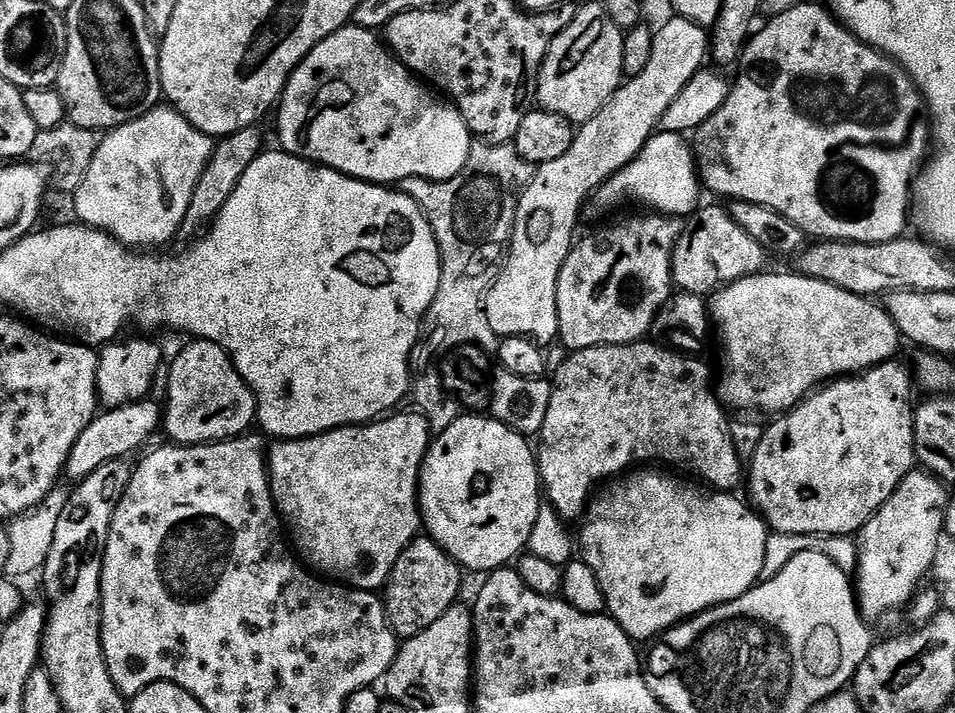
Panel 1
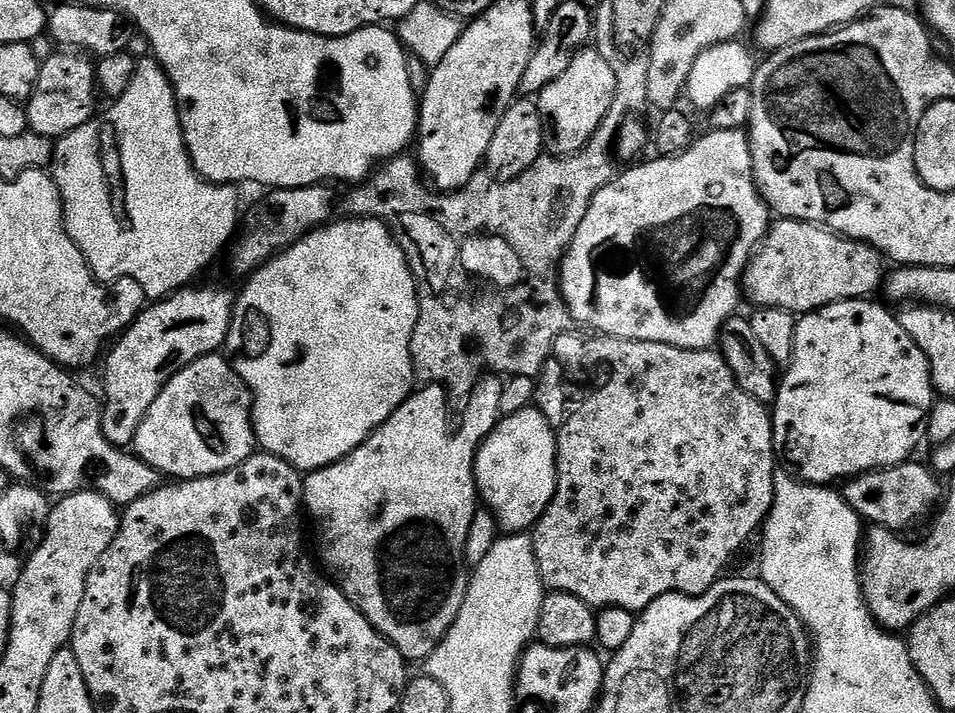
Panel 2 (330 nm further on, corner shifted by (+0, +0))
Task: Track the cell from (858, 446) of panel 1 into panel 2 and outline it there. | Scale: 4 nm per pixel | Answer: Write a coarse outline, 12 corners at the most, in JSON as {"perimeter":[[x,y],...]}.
{"perimeter":[[897,313],[796,321],[771,405],[781,465],[832,486],[928,434],[928,359]]}

